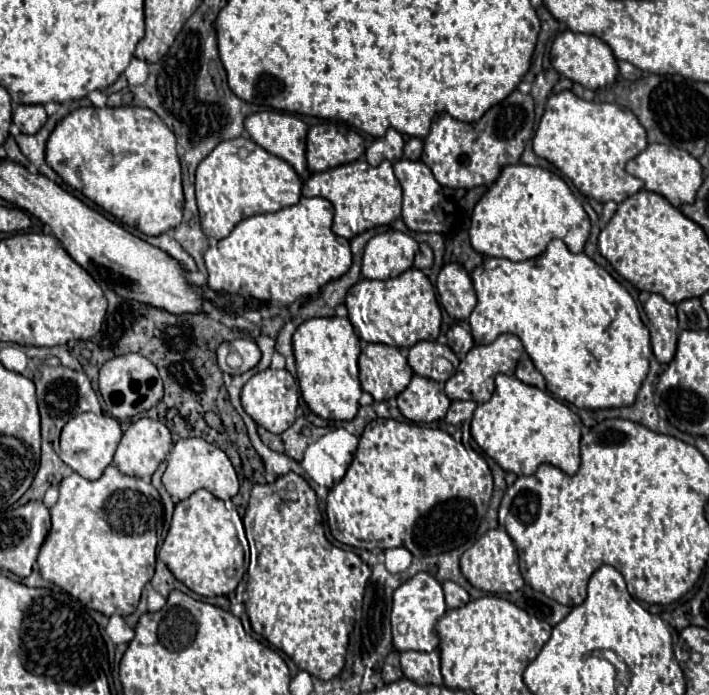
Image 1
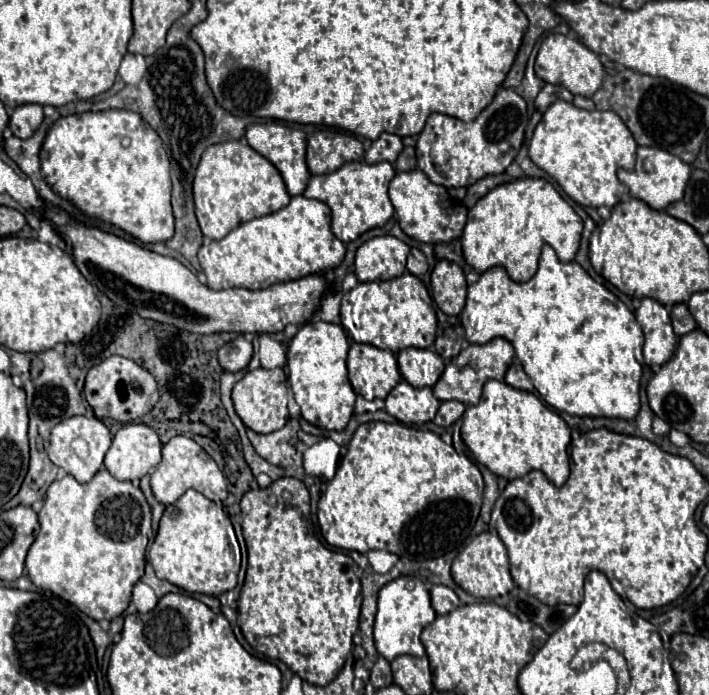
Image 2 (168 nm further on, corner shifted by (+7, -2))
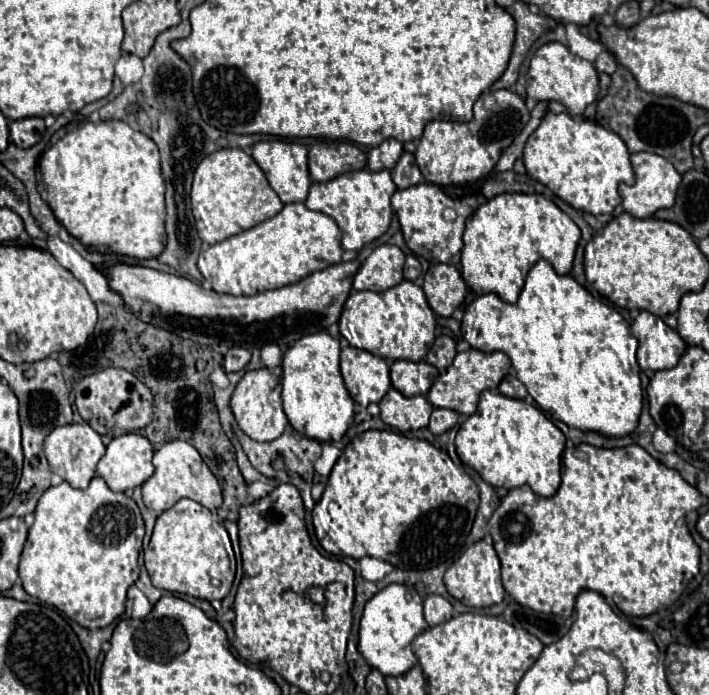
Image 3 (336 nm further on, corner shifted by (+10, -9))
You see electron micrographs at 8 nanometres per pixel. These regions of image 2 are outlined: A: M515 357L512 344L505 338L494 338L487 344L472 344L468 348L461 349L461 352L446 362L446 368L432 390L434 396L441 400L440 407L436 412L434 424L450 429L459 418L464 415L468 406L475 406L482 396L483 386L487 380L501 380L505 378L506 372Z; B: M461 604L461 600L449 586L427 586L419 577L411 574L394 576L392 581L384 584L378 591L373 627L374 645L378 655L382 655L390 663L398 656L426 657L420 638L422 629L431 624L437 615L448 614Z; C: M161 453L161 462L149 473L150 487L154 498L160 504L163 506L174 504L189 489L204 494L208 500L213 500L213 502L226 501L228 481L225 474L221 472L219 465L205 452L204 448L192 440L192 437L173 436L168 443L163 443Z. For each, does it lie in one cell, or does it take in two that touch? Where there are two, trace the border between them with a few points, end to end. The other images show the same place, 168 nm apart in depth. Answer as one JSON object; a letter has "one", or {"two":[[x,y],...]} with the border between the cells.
{"A":{"two":[[441,402],[448,399],[457,399],[467,406]]},"B":{"two":[[428,586],[430,605],[436,615]]},"C":"one"}

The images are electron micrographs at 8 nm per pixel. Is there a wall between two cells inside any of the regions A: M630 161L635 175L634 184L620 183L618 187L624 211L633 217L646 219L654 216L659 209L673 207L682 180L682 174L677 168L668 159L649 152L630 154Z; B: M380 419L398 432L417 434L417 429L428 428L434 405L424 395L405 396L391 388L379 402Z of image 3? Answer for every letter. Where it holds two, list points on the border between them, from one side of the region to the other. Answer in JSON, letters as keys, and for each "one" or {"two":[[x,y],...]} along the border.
{"A":"one","B":"one"}

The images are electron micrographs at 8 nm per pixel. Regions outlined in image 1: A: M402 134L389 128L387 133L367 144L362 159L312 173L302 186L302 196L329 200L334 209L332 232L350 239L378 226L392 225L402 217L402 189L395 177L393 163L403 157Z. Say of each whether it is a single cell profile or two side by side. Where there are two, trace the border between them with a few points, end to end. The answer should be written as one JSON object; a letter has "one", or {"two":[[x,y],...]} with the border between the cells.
{"A":{"two":[[362,158],[373,166],[383,160],[389,160],[392,163]]}}

